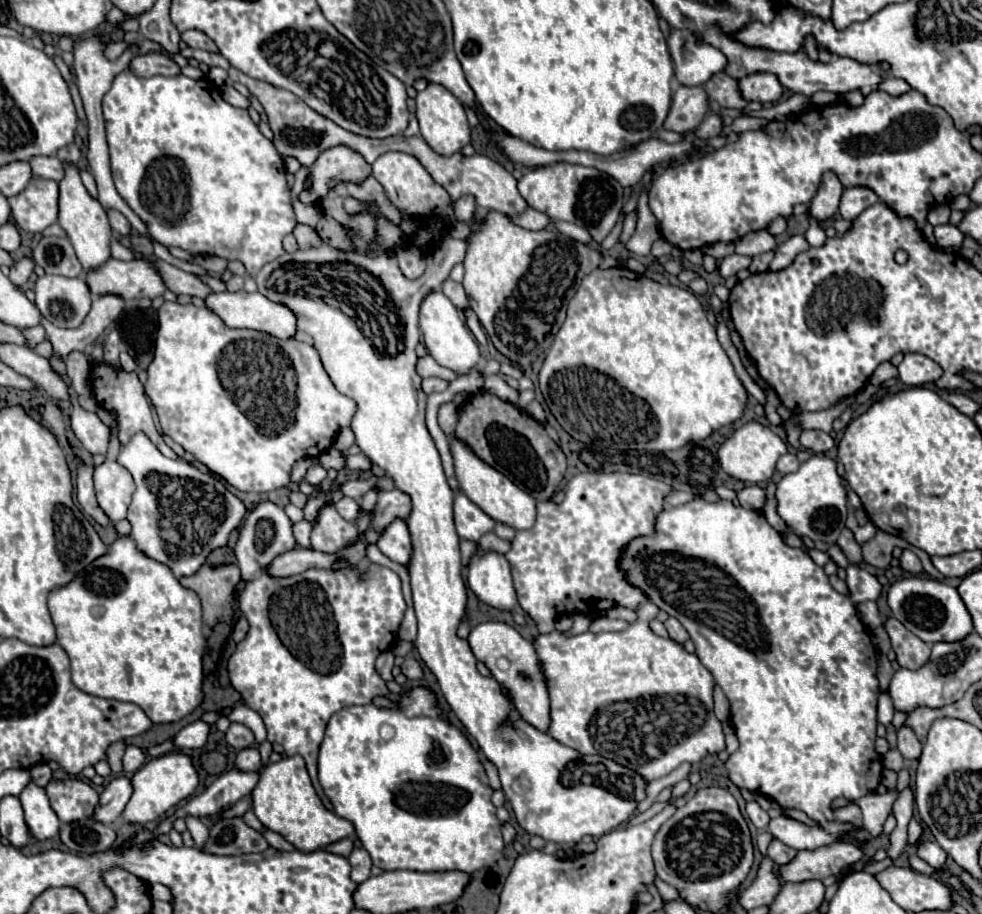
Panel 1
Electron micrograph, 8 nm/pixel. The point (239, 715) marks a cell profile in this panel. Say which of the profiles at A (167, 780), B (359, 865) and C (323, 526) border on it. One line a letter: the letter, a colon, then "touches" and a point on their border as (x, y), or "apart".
A: apart
B: apart
C: apart

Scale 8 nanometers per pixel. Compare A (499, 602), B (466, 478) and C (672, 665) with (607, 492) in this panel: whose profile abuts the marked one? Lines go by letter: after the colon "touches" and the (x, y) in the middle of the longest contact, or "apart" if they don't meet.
A: touches (512, 580)
B: touches (534, 522)
C: touches (547, 632)

